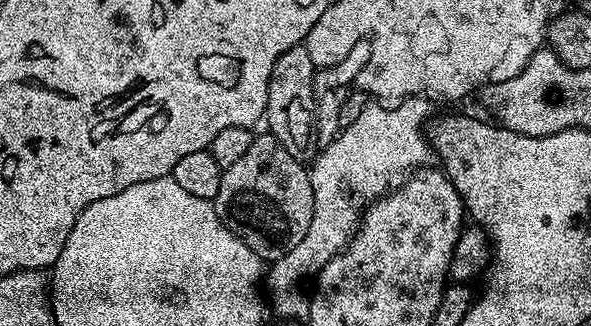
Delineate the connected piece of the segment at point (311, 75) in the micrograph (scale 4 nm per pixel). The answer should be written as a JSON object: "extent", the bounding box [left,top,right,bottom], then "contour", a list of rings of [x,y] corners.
{"extent":[265,46,319,162],"contour":[[[300,46],[285,50],[285,54],[281,54],[281,58],[277,58],[277,66],[273,66],[273,74],[269,78],[269,98],[267,99],[267,110],[265,113],[265,124],[268,124],[270,135],[277,138],[277,142],[281,142],[281,146],[285,146],[285,150],[289,150],[289,154],[293,154],[293,158],[304,162],[310,161],[316,155],[317,145],[319,144],[319,136],[317,134],[317,118],[315,117],[315,85],[317,83],[317,69],[313,58],[309,58],[306,47]]]}

